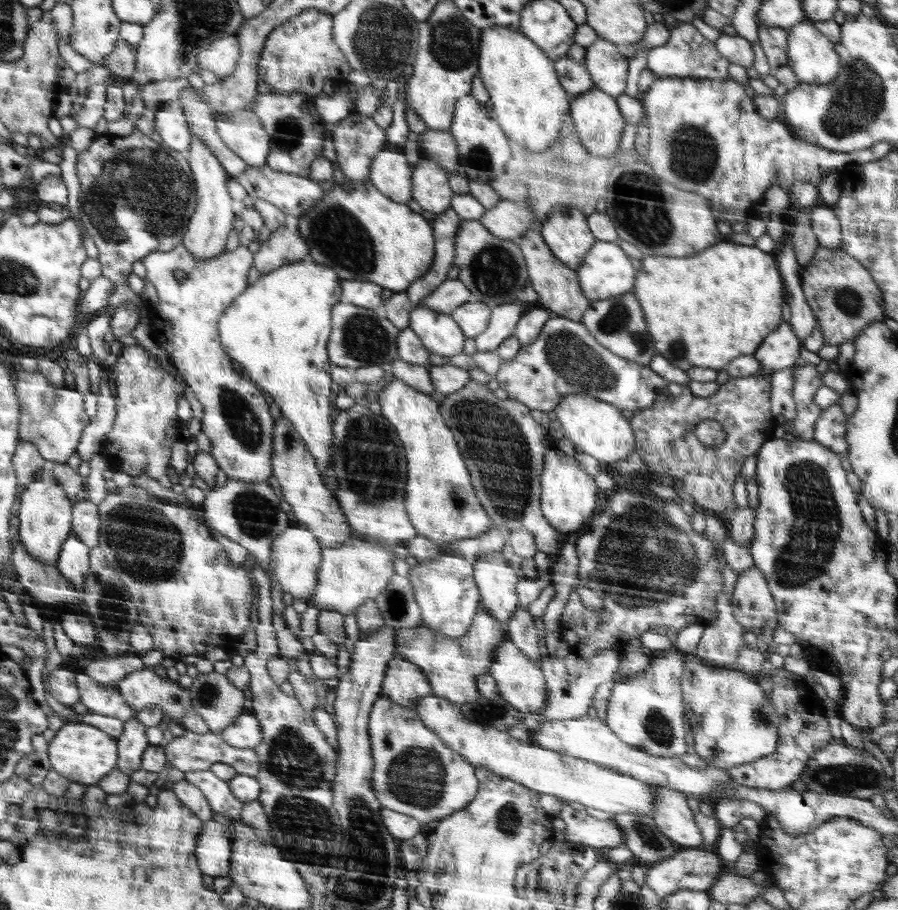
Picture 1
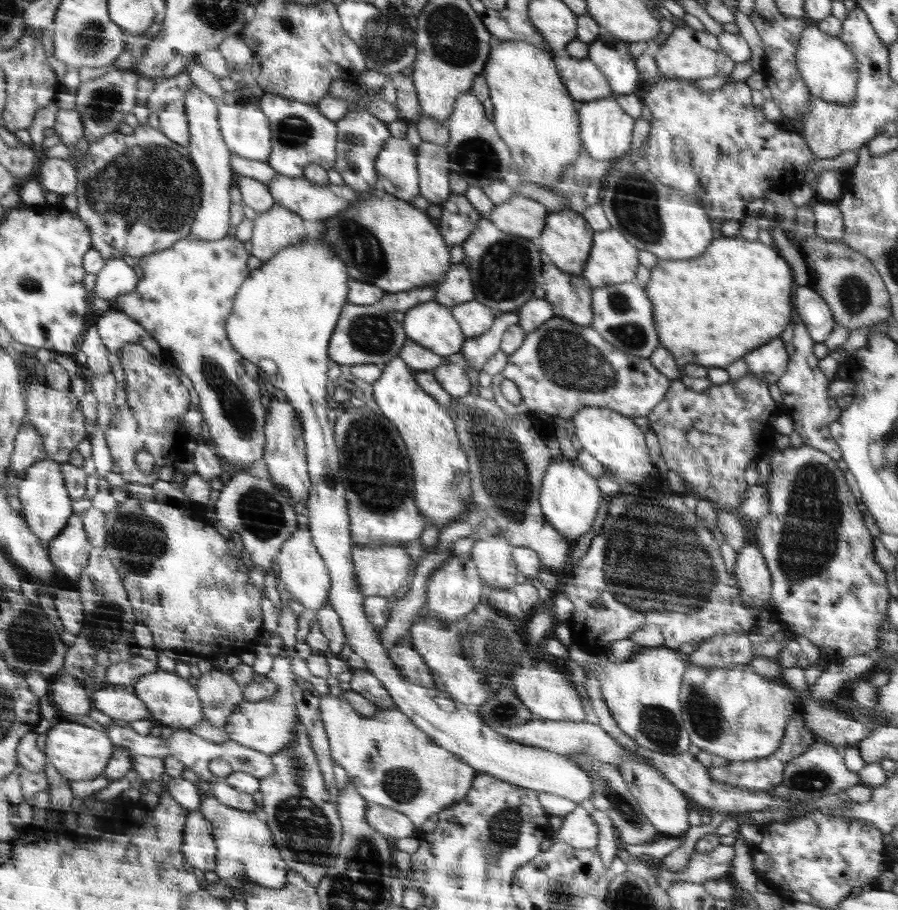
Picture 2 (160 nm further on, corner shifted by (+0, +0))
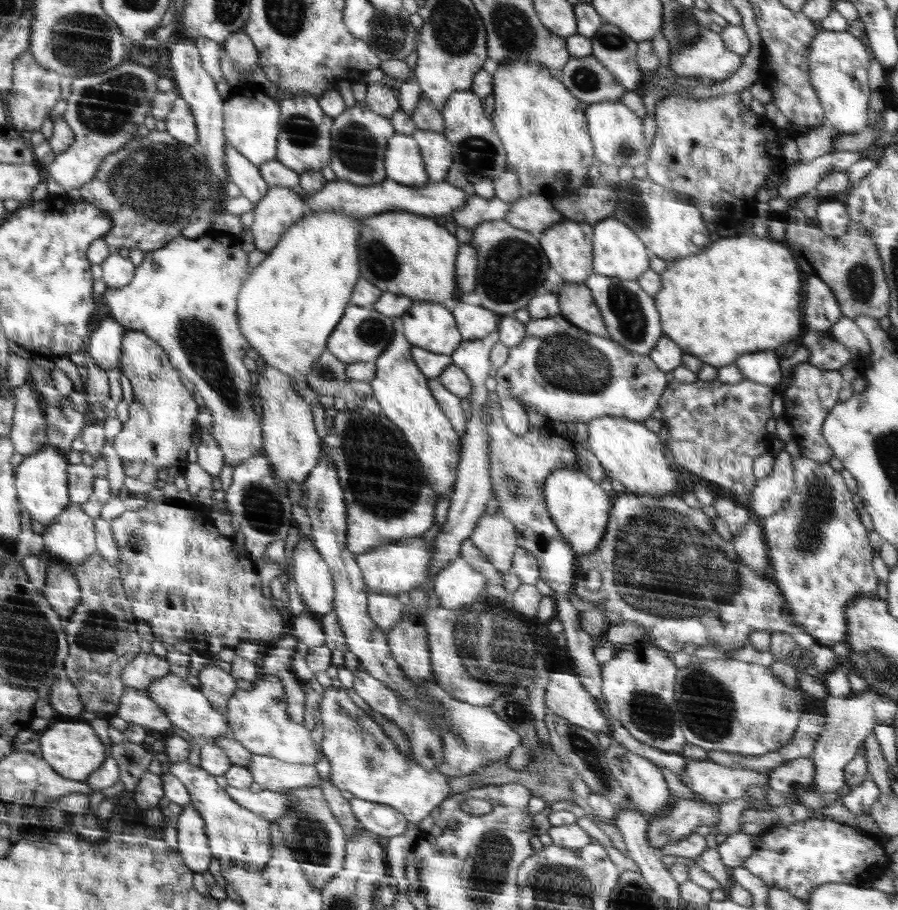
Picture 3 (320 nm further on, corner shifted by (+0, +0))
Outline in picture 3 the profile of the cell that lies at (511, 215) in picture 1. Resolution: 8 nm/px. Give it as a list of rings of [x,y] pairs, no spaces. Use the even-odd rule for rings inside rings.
[[[525,194],[510,204],[504,220],[516,228],[541,235],[548,227],[560,222],[562,214],[546,197]]]

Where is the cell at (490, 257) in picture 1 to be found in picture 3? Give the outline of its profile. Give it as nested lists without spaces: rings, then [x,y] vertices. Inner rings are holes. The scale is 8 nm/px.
[[[502,219],[498,221],[486,221],[473,228],[473,236],[470,244],[477,250],[477,275],[475,278],[474,301],[484,308],[491,309],[499,315],[512,315],[521,308],[527,308],[528,303],[537,294],[536,290],[546,280],[548,260],[544,256],[542,245],[538,235],[516,228]]]

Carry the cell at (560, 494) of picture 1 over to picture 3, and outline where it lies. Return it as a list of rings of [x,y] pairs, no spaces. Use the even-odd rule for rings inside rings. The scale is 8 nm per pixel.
[[[558,469],[548,475],[545,493],[547,511],[558,525],[564,541],[572,546],[576,555],[595,552],[607,533],[611,512],[610,498],[600,488],[600,484],[590,480],[582,471]]]

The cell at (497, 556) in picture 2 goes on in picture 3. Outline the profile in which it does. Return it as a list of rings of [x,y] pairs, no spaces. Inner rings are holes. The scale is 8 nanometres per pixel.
[[[499,510],[493,515],[483,514],[470,540],[499,573],[508,572],[514,566],[518,531]]]

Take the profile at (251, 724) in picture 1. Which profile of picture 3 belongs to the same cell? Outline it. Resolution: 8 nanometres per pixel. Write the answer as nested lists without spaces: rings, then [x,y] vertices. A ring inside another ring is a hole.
[[[268,673],[253,683],[252,690],[236,689],[227,700],[228,736],[241,742],[252,754],[271,756],[290,764],[314,765],[318,762],[323,755],[321,745],[310,738],[303,724],[289,719],[280,679]]]

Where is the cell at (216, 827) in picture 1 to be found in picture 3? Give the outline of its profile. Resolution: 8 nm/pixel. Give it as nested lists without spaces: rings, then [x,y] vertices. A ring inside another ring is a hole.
[[[190,804],[183,807],[184,816],[178,816],[173,825],[177,828],[177,850],[188,860],[188,868],[203,873],[208,870],[211,850],[204,830],[205,823],[199,812]]]

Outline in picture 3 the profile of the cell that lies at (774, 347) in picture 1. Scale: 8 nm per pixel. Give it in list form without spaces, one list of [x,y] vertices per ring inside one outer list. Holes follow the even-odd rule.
[[[764,350],[756,354],[743,354],[733,363],[740,369],[744,379],[775,388],[783,378],[780,360],[775,350]]]

